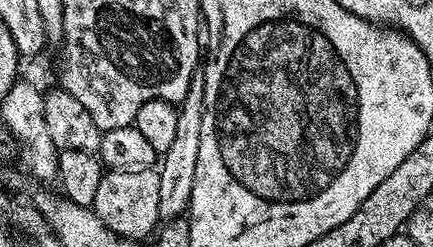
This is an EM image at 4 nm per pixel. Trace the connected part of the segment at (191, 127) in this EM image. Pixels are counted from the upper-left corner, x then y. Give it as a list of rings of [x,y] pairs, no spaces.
[[[195,73],[184,101],[178,107],[176,117],[176,134],[171,147],[161,152],[160,166],[157,168],[160,177],[160,205],[158,218],[183,218],[189,212],[192,197],[192,181],[196,181],[196,157],[200,157],[200,129],[204,125],[204,81],[205,74]]]

